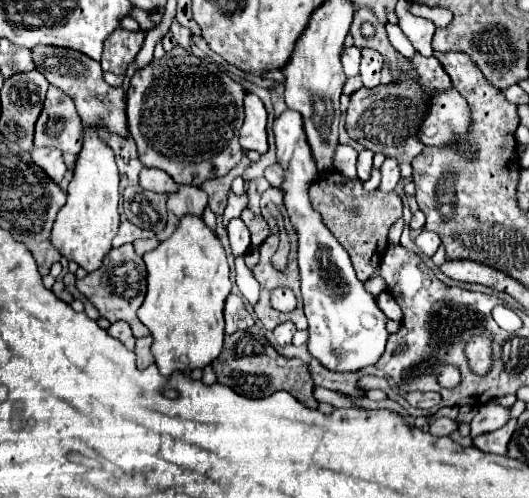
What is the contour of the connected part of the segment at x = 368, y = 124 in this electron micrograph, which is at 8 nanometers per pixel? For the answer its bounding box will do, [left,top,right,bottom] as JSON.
[346,53,450,177]

